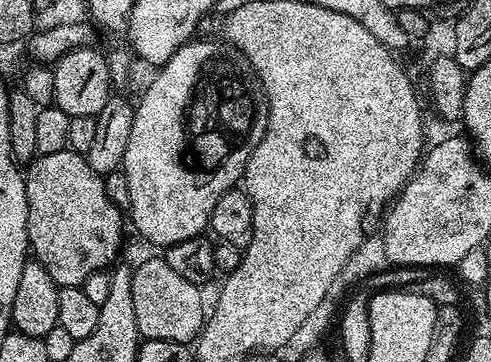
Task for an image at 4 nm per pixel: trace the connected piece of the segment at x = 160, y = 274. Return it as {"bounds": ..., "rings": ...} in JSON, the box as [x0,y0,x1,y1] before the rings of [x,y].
{"bounds":[132,257,206,343],"rings":[[[166,257],[149,258],[132,271],[133,308],[142,339],[169,340],[175,343],[192,343],[203,328],[206,309],[203,310],[202,289],[182,279],[169,267]]]}

